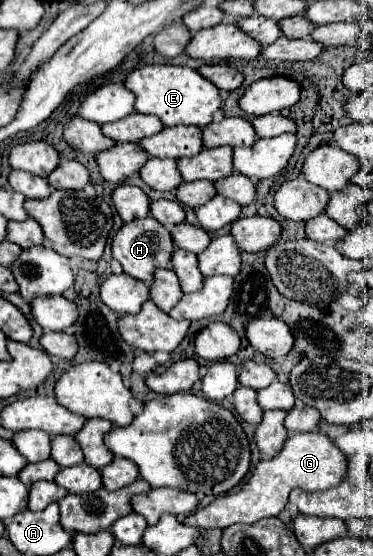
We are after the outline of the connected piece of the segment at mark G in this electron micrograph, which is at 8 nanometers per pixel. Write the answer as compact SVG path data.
M306 432L288 436L282 452L276 458L260 460L250 480L236 492L216 498L206 508L184 518L184 524L196 528L228 528L232 524L244 522L254 524L262 518L278 516L288 504L288 494L294 488L300 490L328 490L338 486L348 472L348 458L336 448L336 444L322 432Z

